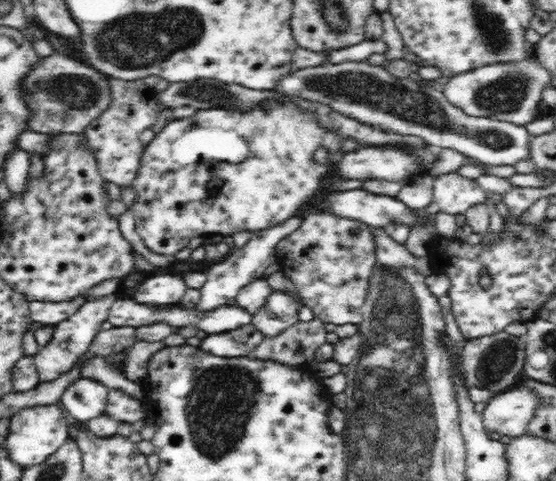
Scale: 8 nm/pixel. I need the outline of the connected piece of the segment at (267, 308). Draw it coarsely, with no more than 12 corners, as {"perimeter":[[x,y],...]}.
{"perimeter":[[273,291],[252,314],[264,337],[299,323],[298,295]]}

